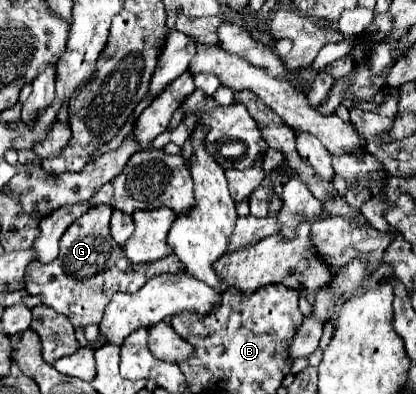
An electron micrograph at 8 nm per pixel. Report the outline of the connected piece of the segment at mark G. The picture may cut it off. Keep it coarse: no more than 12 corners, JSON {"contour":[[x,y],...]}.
{"contour":[[110,205],[66,229],[60,255],[32,261],[24,289],[72,325],[100,325],[116,291],[184,265],[132,265]]}

